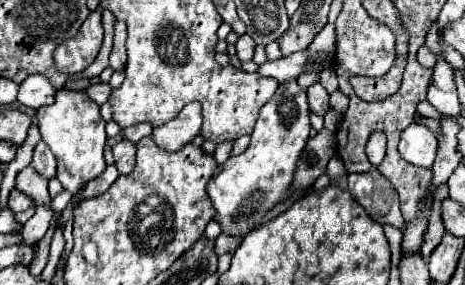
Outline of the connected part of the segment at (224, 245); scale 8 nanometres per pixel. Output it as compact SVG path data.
M220 234L215 238L214 252L217 256L221 256L224 253L234 252L241 244L243 238L231 238L226 234Z

